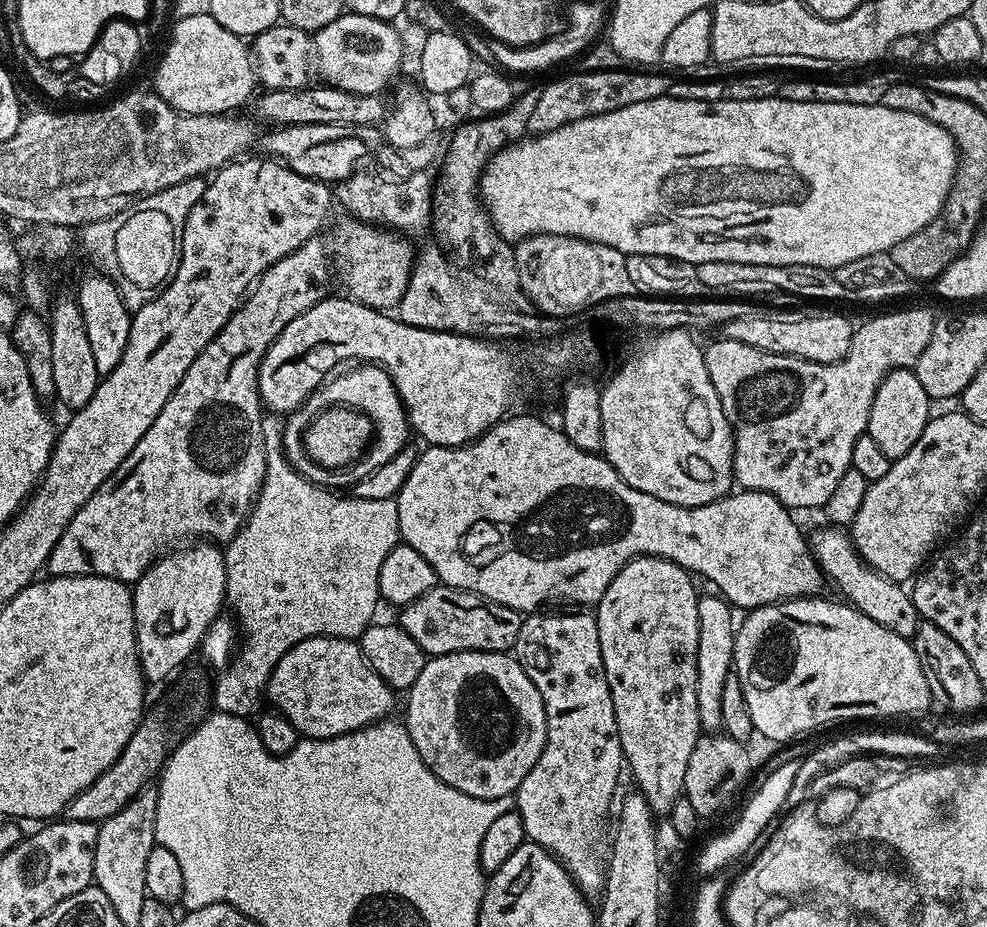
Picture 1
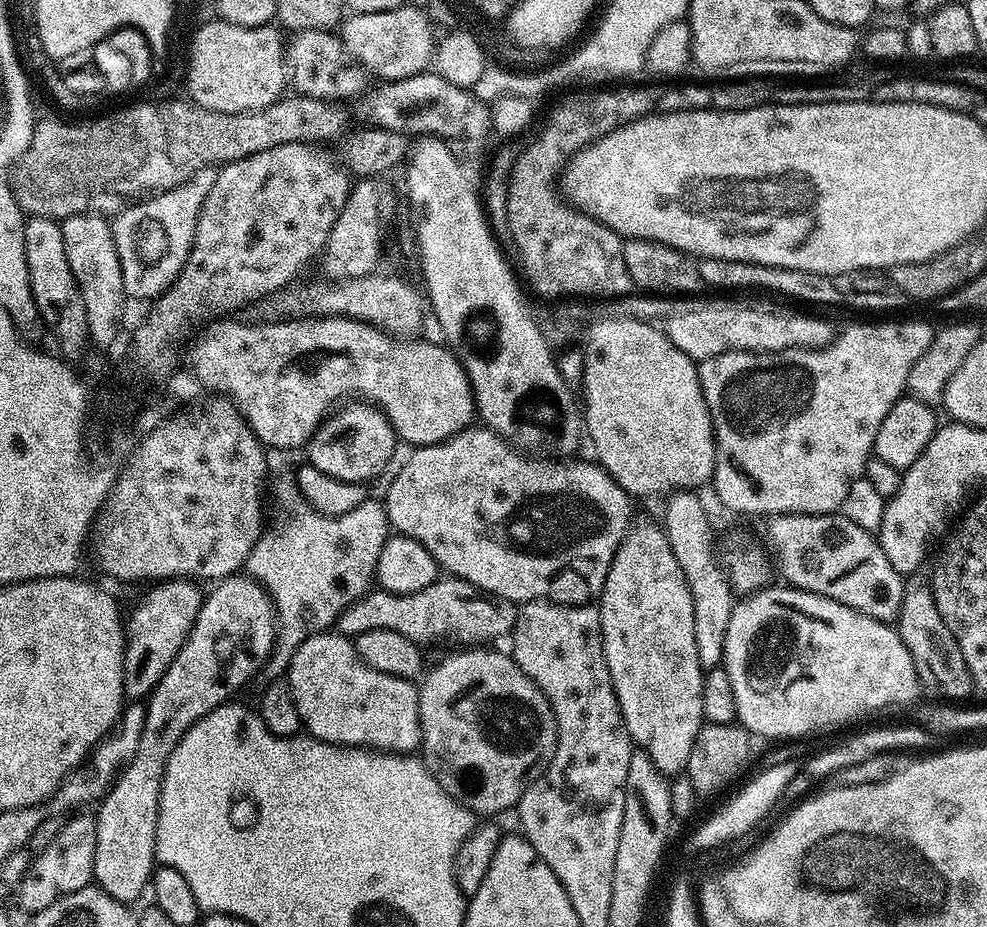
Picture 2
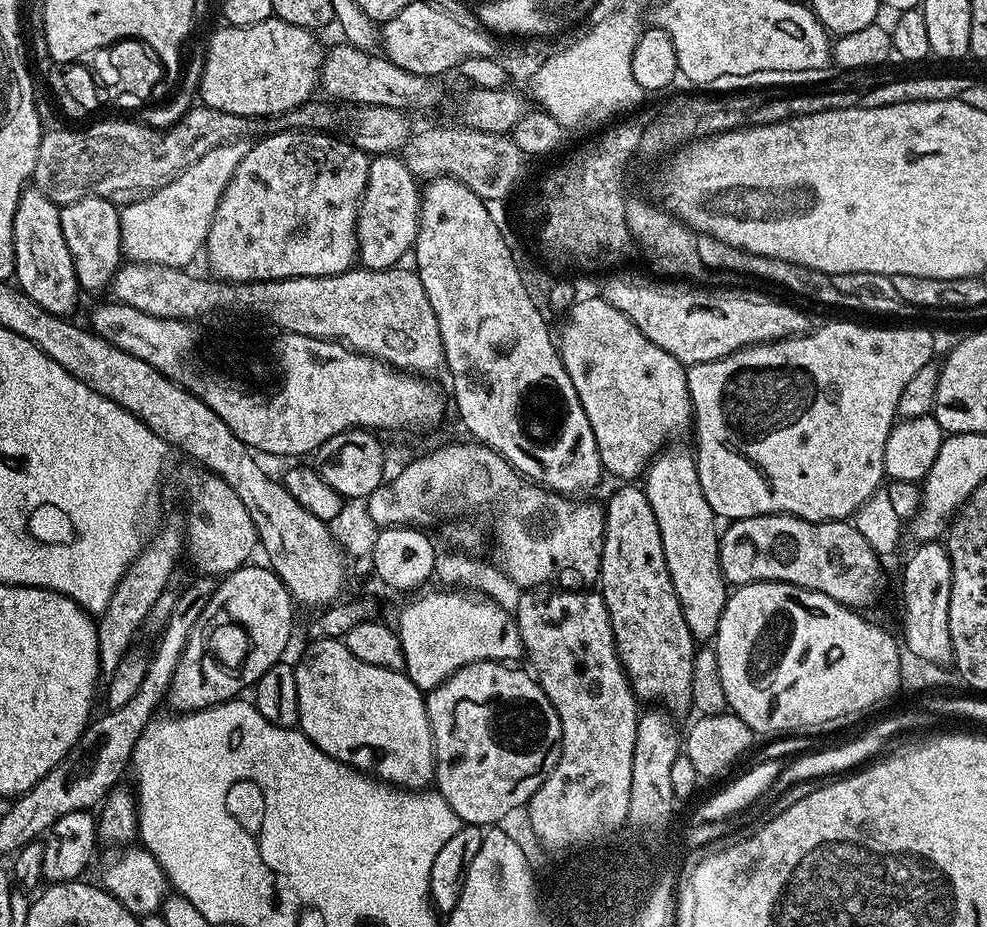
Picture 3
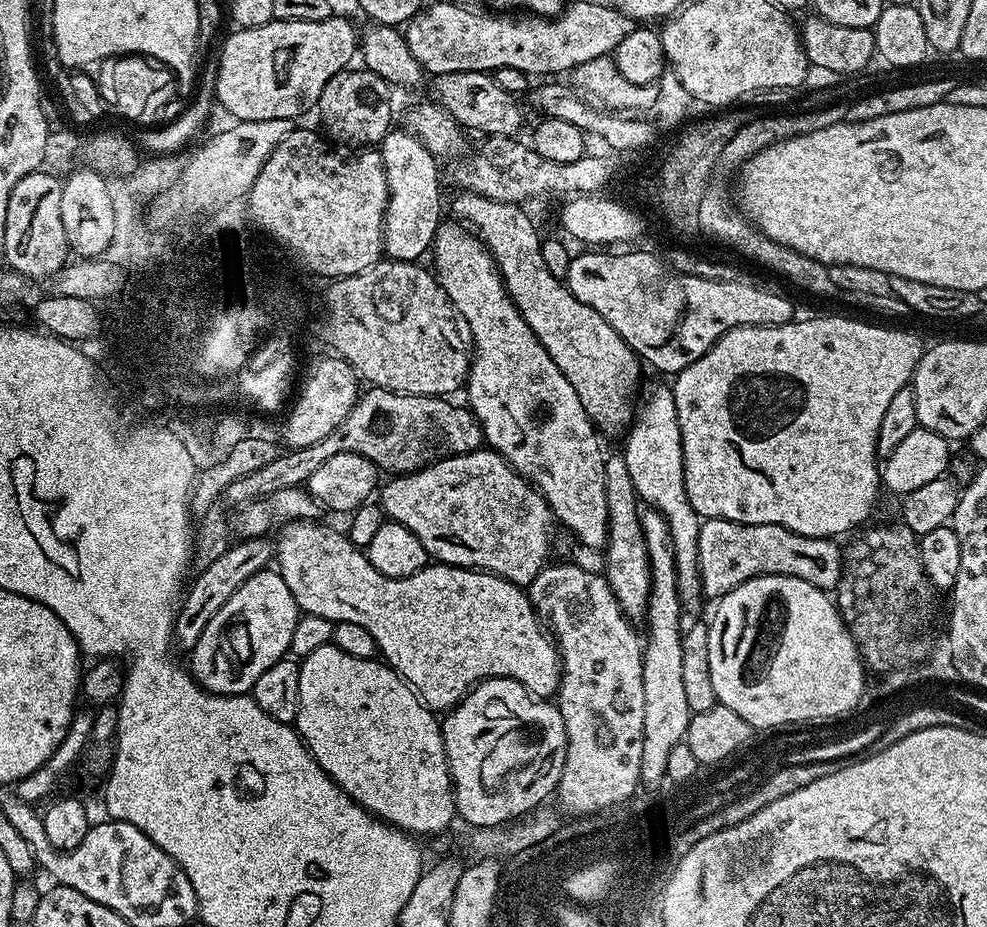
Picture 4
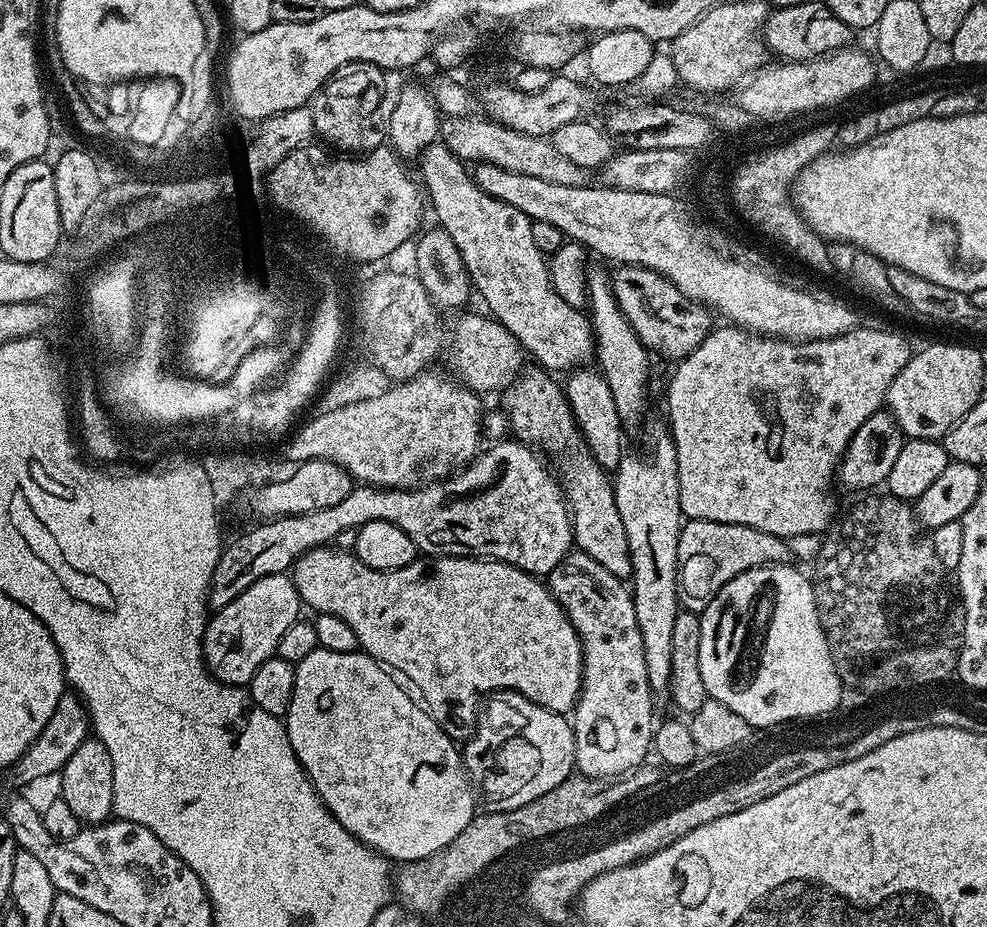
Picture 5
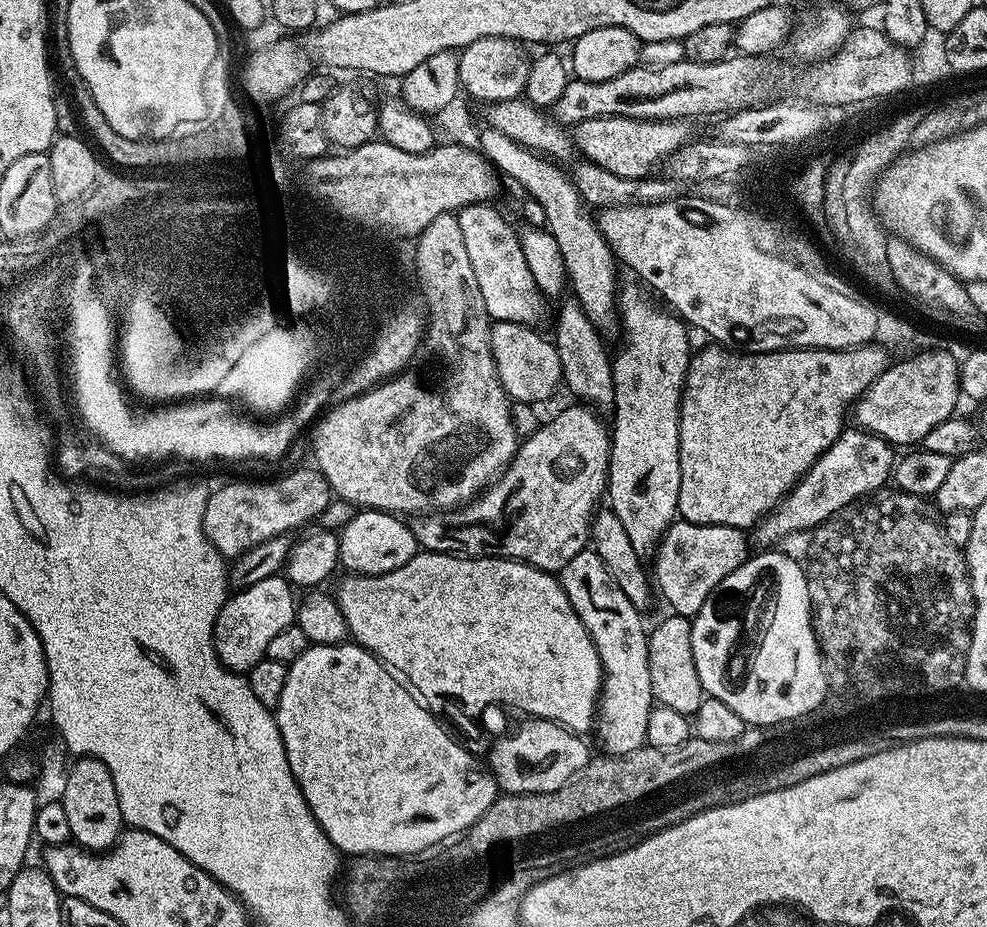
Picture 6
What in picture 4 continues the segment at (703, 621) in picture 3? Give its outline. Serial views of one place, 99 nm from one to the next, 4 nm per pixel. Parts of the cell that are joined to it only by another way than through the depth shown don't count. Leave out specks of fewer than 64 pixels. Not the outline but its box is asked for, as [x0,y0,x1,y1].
[622,383,704,609]

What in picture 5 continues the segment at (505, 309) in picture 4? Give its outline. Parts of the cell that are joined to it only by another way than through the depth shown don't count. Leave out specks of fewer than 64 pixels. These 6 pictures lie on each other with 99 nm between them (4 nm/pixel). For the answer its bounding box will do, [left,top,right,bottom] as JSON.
[502,366,632,581]

